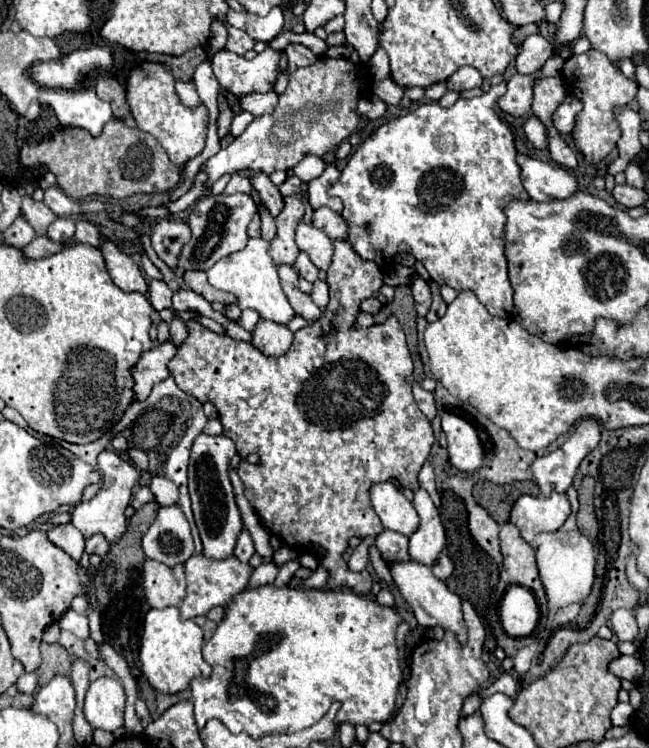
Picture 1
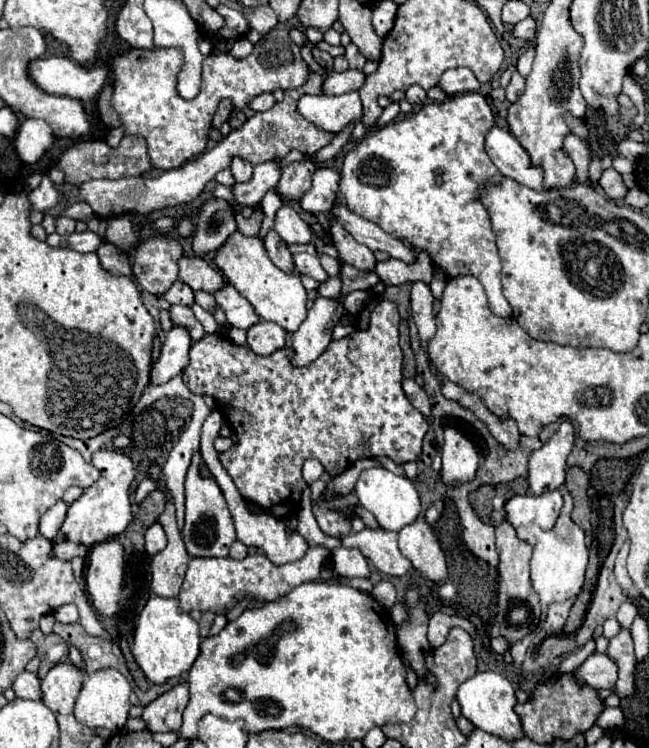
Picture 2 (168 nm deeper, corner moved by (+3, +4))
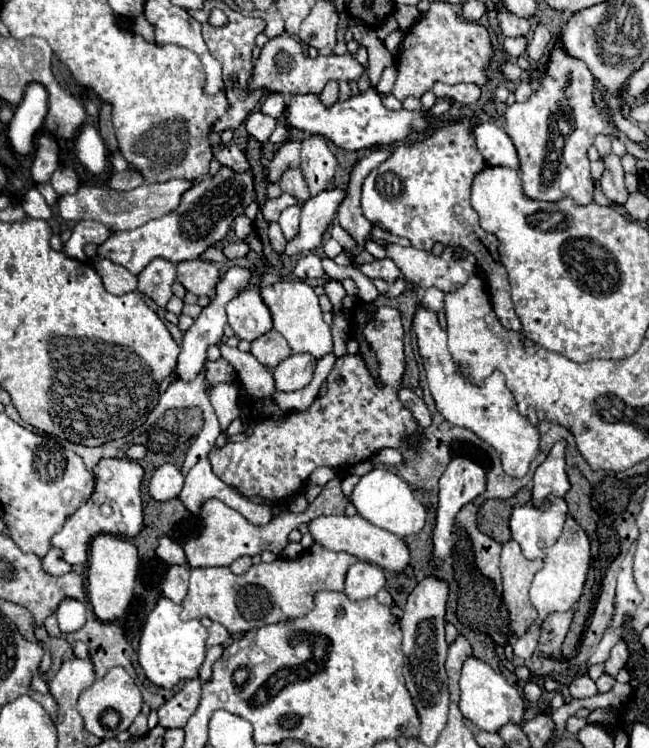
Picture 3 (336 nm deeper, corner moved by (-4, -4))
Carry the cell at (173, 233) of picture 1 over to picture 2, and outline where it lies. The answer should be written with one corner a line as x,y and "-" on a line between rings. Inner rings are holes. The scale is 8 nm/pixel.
151,238
135,250
133,276
135,282
149,294
165,294
177,280
177,260
183,256
179,240

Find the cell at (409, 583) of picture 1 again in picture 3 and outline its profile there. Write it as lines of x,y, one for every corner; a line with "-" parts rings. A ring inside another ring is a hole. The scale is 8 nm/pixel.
318,516
316,520
310,522
310,534
314,536
314,540
318,544
322,544
328,550
348,552
348,554
356,556
358,560
366,560
388,572
400,574
408,566
410,552
408,552
408,546
404,544
404,540
392,532
386,532
386,530
370,524
368,520
364,520
360,516

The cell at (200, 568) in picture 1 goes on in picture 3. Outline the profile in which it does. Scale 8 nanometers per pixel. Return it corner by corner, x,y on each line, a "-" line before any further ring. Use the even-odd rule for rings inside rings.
314,544
298,560
288,562
278,558
270,564
260,562
242,576
236,576
230,568
192,568
190,590
182,602
182,618
208,616
210,620
220,622
230,634
298,618
312,610
312,596
316,592
344,590
344,578
352,562
356,562
356,558
346,552
332,552

